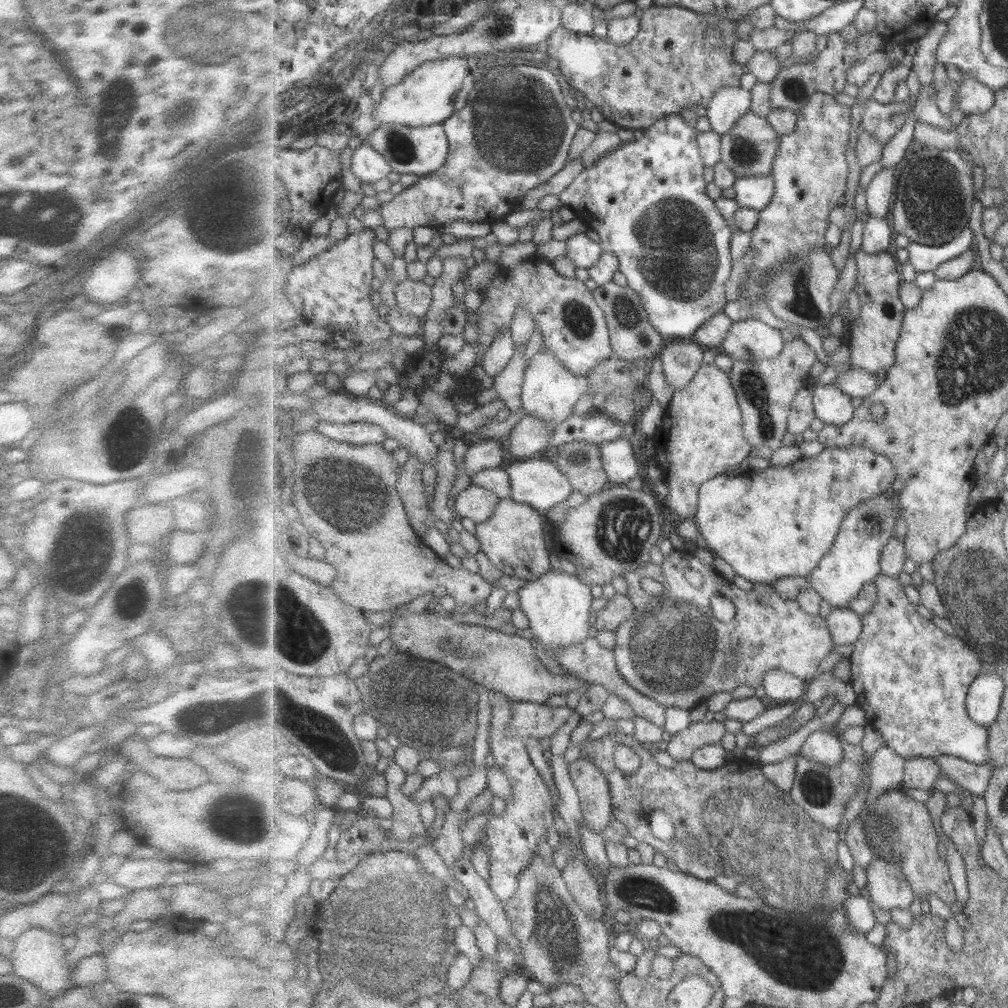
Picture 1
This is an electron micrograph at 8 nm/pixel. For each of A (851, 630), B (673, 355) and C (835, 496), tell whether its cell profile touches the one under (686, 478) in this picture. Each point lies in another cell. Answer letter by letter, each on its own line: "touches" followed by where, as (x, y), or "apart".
A: apart
B: touches (689, 381)
C: touches (699, 492)

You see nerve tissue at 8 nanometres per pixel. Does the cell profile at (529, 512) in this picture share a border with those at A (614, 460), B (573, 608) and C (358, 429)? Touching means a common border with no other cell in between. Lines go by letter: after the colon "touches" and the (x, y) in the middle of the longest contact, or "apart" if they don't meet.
A: apart
B: touches (541, 576)
C: apart

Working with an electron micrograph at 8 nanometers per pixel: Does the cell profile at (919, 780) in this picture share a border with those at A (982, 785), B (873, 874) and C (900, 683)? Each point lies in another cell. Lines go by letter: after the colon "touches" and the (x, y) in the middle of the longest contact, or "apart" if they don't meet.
A: touches (940, 765)
B: apart
C: touches (921, 756)

